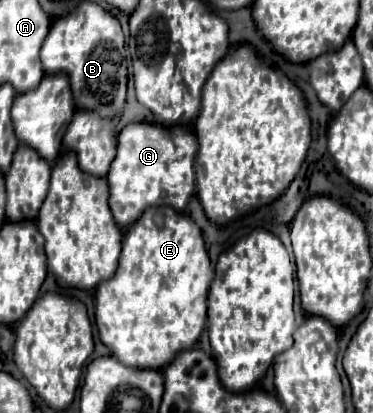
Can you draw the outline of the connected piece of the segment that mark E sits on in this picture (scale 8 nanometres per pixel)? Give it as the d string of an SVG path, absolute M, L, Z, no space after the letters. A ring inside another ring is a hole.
M148 207L126 231L116 275L96 289L96 325L100 341L126 367L164 369L180 351L192 349L198 343L206 323L206 295L212 277L214 269L198 225L186 213L178 213L172 207Z

